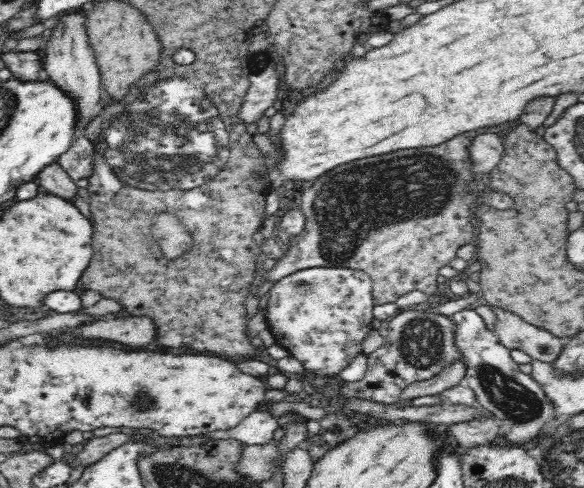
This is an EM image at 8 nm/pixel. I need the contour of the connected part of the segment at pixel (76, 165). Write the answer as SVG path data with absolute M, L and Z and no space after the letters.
M77 136L68 151L56 158L55 162L61 165L73 181L76 181L91 177L93 154L95 154L95 148L92 141L83 136Z

